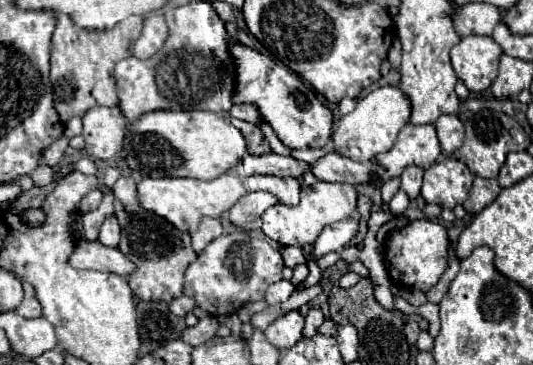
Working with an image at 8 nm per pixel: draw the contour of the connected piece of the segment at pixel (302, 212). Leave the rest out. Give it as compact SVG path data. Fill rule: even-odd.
M315 183L311 187L303 187L301 201L295 207L285 207L281 203L269 207L263 215L263 233L281 243L281 245L309 245L317 239L325 225L349 219L355 215L357 205L357 191L349 183Z

